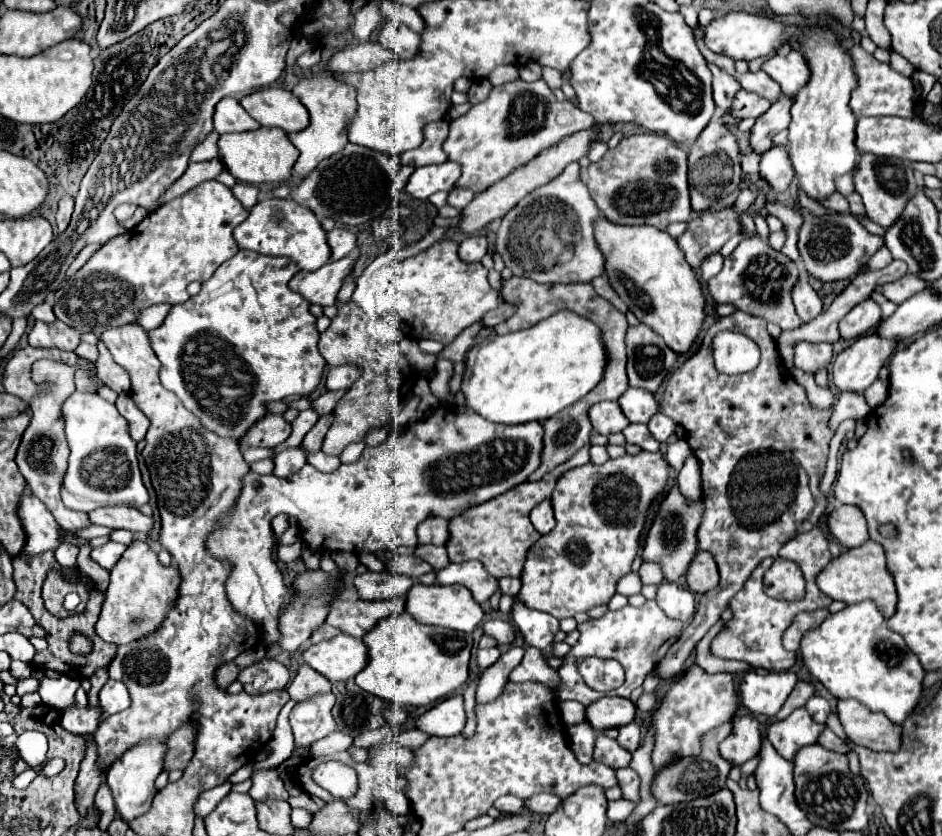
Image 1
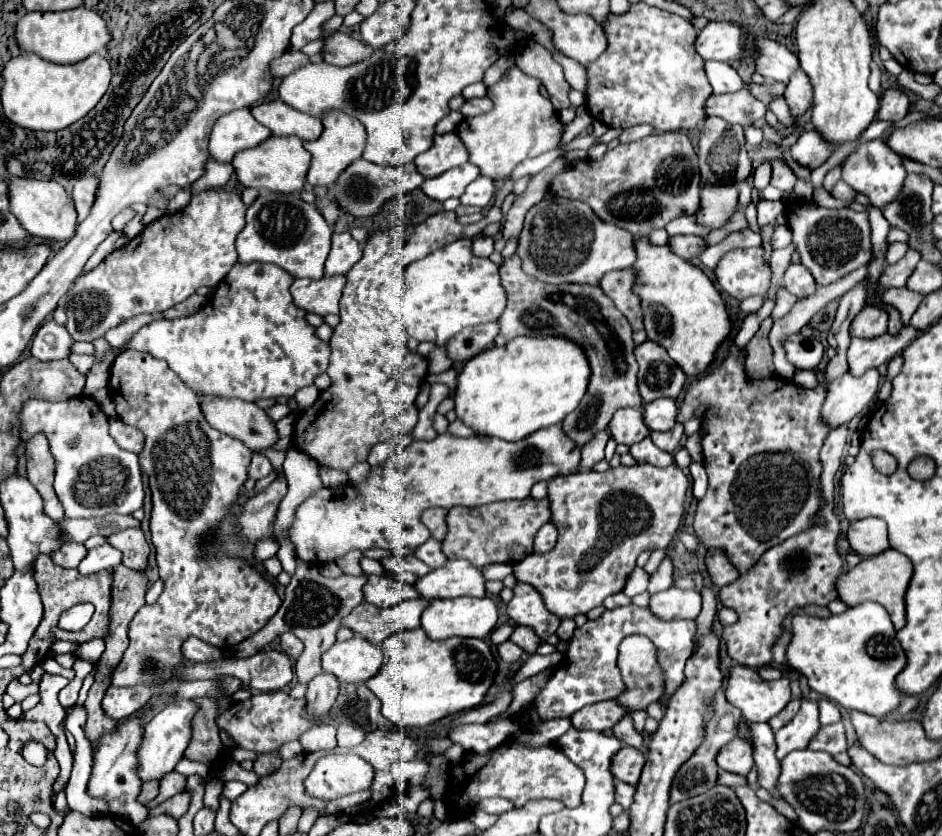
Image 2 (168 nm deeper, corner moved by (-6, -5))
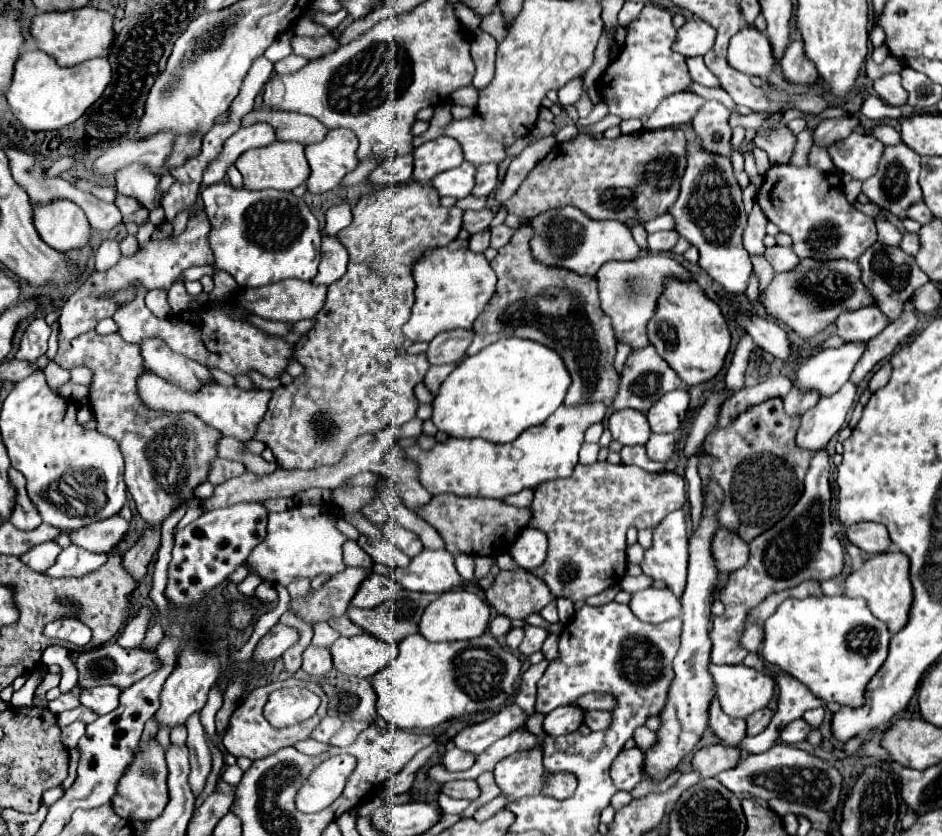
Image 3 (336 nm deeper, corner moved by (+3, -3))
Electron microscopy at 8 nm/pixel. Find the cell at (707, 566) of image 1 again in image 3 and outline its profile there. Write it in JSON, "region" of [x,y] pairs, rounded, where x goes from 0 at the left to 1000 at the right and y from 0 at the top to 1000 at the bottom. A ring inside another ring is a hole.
{"region":[[[763,632],[763,636],[759,639],[759,672],[763,675],[765,687],[776,687],[785,682],[789,675],[793,675],[793,670],[795,670],[793,648],[785,639],[772,632]]]}

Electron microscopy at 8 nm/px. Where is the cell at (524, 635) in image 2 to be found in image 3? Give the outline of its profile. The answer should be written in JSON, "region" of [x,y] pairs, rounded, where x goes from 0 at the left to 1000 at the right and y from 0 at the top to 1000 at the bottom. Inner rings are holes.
{"region":[[[557,749],[557,751],[559,751],[559,761],[555,763],[555,770],[551,773],[551,780],[557,782],[557,785],[564,785],[566,780],[574,778],[574,770],[583,761],[583,756],[579,751],[568,751],[568,749]]]}

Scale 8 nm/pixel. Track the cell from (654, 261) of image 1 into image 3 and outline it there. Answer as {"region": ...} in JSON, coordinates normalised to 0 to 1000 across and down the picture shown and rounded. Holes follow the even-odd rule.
{"region":[[[708,335],[708,344],[700,356],[697,373],[689,383],[687,397],[700,426],[708,431],[729,462],[757,455],[765,445],[776,414],[776,400],[763,366],[748,354],[744,342],[721,340],[719,335]]]}

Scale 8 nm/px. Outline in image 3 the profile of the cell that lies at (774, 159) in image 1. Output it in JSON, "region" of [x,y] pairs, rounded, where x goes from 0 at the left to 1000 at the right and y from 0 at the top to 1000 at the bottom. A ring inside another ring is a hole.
{"region":[[[908,136],[874,144],[874,146],[865,153],[865,172],[880,175],[880,172],[886,170],[886,167],[895,167],[895,165],[899,165],[903,158],[908,158],[908,153],[910,153],[912,148],[914,148],[914,144],[912,144],[912,139],[908,139]]]}

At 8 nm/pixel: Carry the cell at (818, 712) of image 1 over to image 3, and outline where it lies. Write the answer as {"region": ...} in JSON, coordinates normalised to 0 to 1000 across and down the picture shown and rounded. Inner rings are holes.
{"region":[[[863,847],[863,849],[859,849],[859,852],[852,854],[852,861],[855,861],[861,871],[869,871],[869,866],[874,864],[874,854],[876,854],[874,847]]]}

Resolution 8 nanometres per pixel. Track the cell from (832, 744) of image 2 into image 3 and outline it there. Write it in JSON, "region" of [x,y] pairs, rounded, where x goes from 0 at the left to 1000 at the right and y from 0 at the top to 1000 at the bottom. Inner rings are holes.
{"region":[[[842,861],[838,864],[835,868],[829,871],[829,885],[835,888],[835,890],[844,890],[844,888],[852,888],[857,885],[857,878],[859,878],[861,868],[855,864],[855,861]]]}

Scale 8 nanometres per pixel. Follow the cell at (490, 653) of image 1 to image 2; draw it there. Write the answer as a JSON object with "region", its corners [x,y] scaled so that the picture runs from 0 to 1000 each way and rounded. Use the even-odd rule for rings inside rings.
{"region":[[[541,766],[529,773],[529,782],[531,782],[531,787],[533,787],[535,792],[539,792],[539,794],[550,792],[550,789],[554,787],[554,780],[556,780],[556,778],[552,778],[552,775],[550,775],[546,768],[541,768]]]}

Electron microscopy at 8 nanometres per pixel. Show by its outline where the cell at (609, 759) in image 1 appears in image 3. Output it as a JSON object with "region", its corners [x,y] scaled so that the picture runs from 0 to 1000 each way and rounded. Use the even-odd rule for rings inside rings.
{"region":[[[678,895],[661,897],[653,907],[653,914],[649,916],[649,931],[653,943],[670,947],[685,928],[683,914],[685,914],[685,902]]]}

